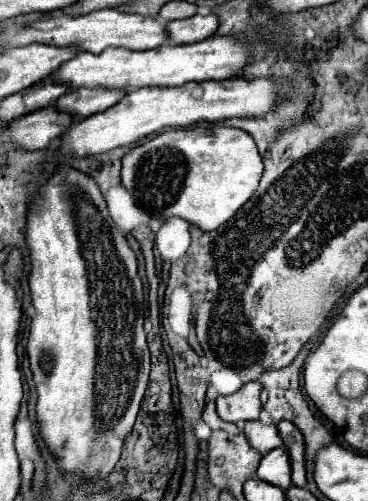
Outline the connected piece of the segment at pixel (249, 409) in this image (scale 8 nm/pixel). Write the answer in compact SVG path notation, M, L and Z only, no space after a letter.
M249 382L243 388L239 388L235 394L219 396L217 414L225 422L235 422L235 424L243 424L247 420L257 420L261 408L263 408L261 398L259 398L261 390L263 390L263 386L259 382Z

